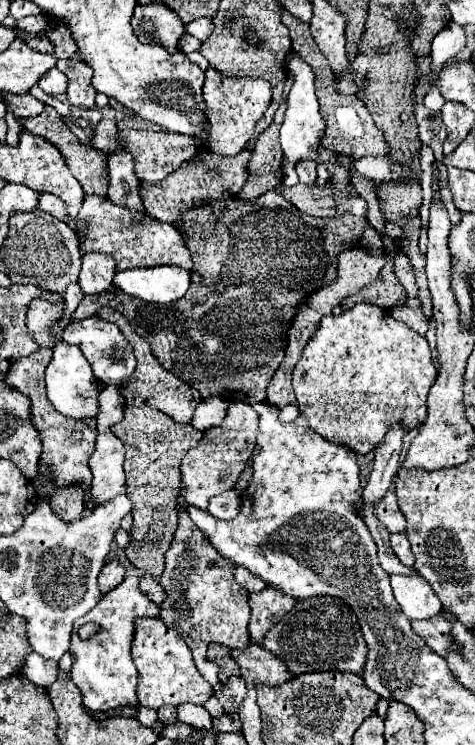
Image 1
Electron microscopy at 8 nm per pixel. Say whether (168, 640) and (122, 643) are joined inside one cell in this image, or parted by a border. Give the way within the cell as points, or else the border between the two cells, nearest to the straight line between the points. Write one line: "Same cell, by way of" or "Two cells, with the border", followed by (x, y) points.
Two cells, with the border (139, 706), (137, 698), (139, 673), (132, 657), (135, 624), (138, 619), (158, 618), (159, 616)

